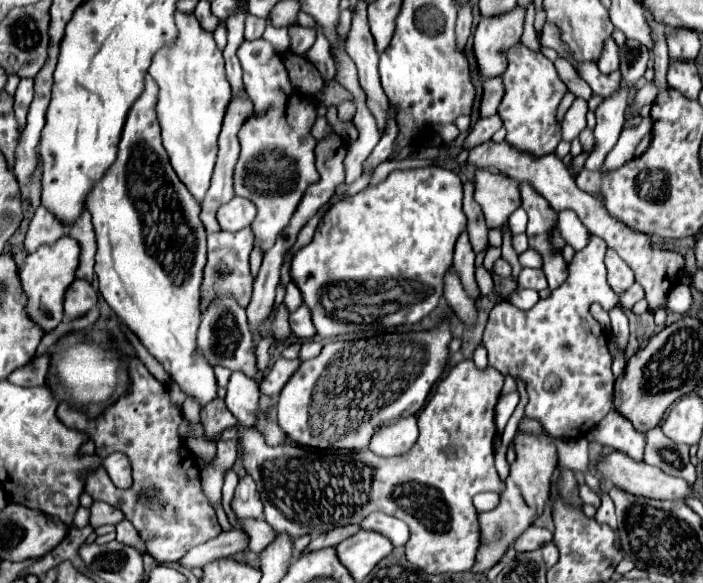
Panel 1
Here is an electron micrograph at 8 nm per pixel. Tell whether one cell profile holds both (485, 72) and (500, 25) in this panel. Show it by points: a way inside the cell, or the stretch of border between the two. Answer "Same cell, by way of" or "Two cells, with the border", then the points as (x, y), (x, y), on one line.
Same cell, by way of (480, 49)

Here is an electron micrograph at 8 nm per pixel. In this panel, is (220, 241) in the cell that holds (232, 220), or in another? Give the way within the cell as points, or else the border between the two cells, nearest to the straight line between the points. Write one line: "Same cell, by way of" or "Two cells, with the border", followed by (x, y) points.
Two cells, with the border (221, 231), (239, 232), (244, 228), (250, 227)

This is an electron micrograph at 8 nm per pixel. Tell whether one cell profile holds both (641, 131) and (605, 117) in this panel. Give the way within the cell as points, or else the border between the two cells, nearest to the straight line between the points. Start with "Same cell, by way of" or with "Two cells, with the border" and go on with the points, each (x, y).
Two cells, with the border (601, 171), (606, 156), (608, 156), (608, 154), (612, 151), (612, 148), (615, 148), (617, 146), (618, 140), (620, 139), (622, 130), (624, 128)

